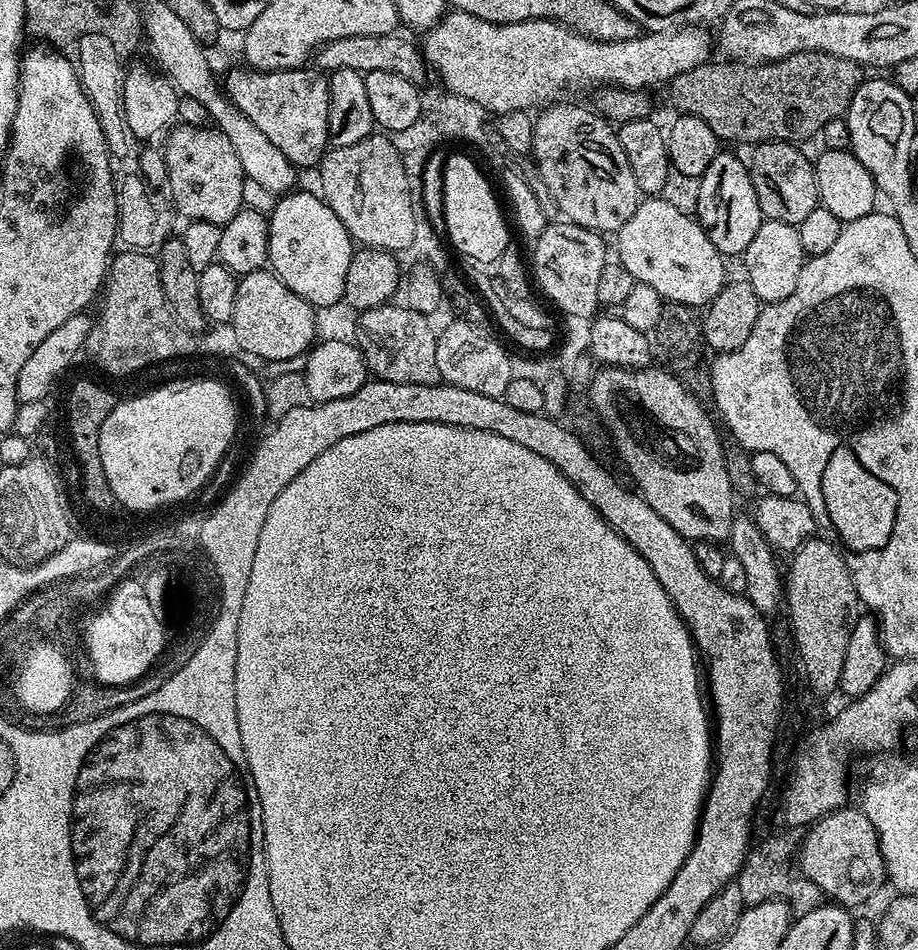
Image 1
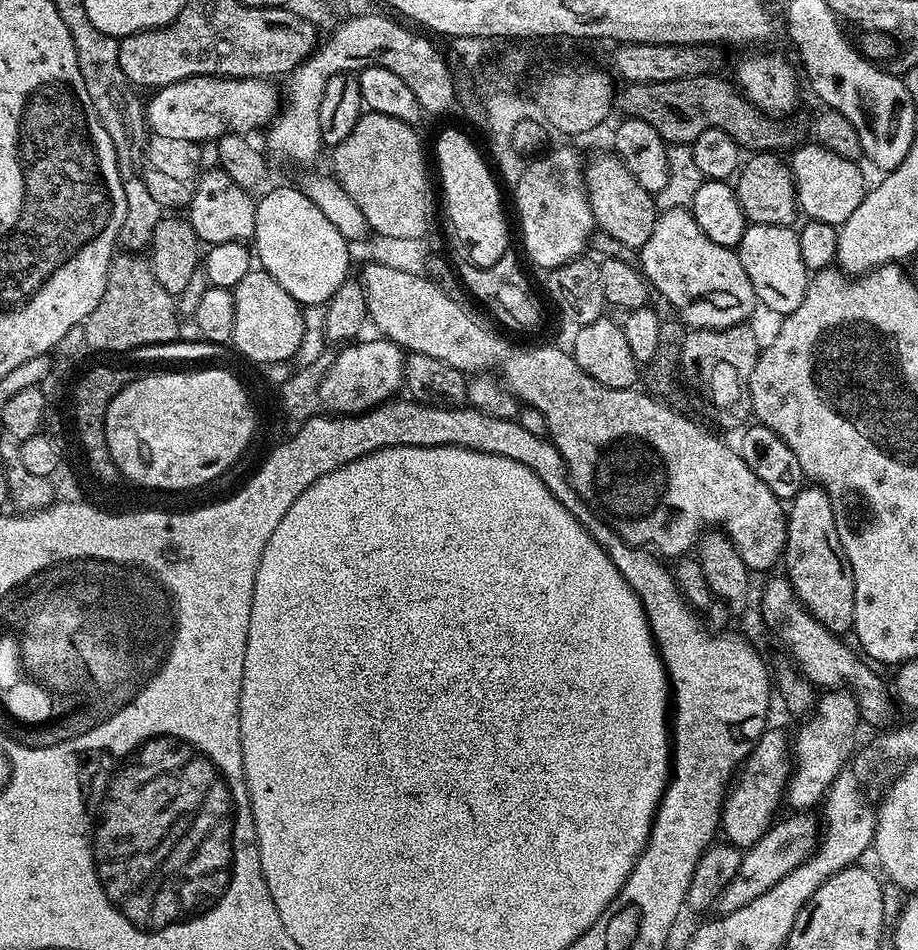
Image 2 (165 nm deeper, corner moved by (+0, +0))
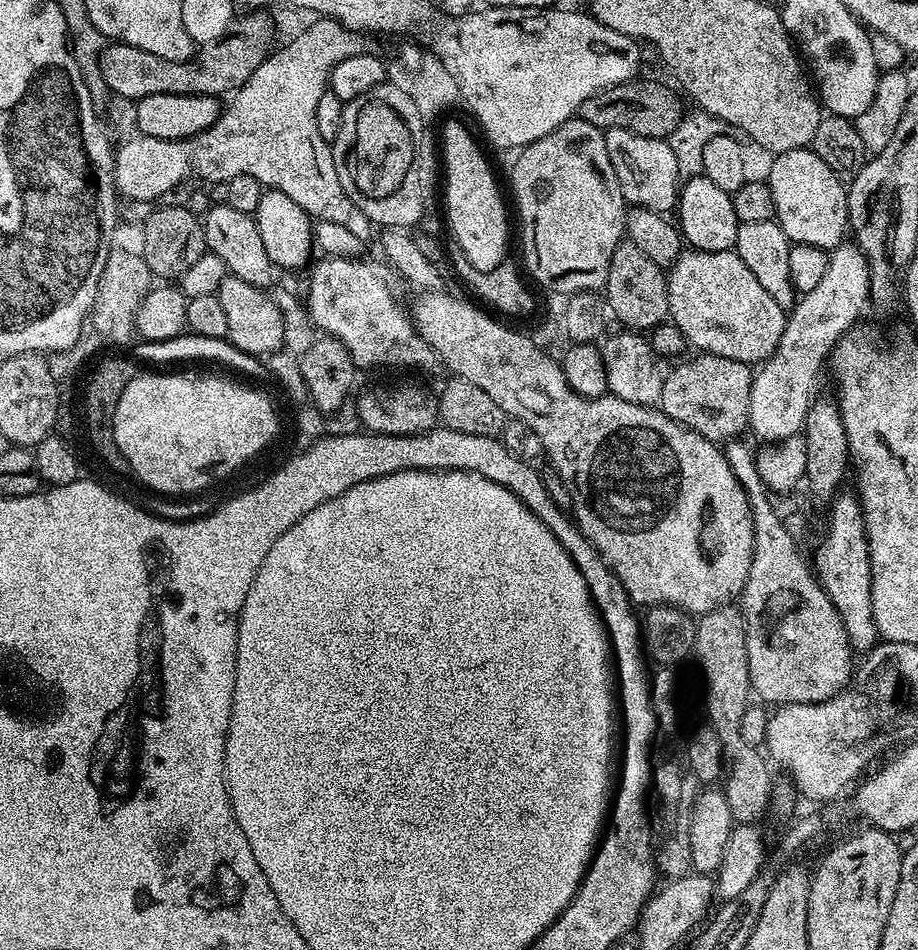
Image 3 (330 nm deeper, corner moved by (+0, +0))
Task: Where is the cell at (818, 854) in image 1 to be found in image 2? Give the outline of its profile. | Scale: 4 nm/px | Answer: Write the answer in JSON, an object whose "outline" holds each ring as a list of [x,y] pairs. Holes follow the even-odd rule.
{"outline":[[[796,810],[783,820],[777,819],[772,827],[768,829],[766,834],[762,834],[762,838],[758,838],[758,842],[754,842],[754,846],[750,846],[740,857],[740,865],[738,866],[738,874],[734,874],[734,878],[722,890],[718,901],[718,908],[721,913],[733,912],[742,906],[746,906],[746,902],[754,902],[754,898],[758,898],[758,894],[766,894],[766,890],[770,890],[770,886],[774,886],[774,882],[778,882],[782,878],[786,878],[786,874],[790,874],[790,870],[794,870],[802,862],[806,862],[806,858],[816,851],[818,843],[818,820],[812,817],[813,813],[808,810]]]}

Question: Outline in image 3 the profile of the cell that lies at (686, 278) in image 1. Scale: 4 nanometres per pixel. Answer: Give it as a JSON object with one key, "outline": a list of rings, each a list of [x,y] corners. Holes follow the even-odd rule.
{"outline":[[[695,250],[681,251],[680,257],[674,261],[671,268],[666,272],[668,278],[668,314],[671,323],[682,332],[693,349],[698,348],[701,353],[710,355],[720,355],[722,358],[736,359],[749,366],[759,365],[774,354],[774,350],[778,346],[778,342],[784,333],[784,322],[786,319],[785,309],[778,306],[778,302],[774,302],[774,298],[770,298],[770,294],[766,294],[766,290],[762,290],[758,278],[754,278],[754,274],[750,274],[750,266],[746,266],[746,262],[742,262],[742,258],[734,250],[731,252],[697,252]]]}

